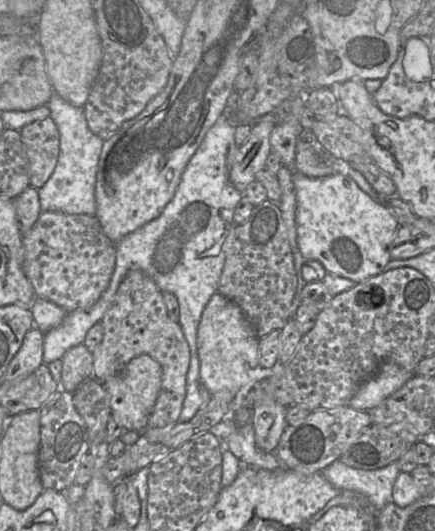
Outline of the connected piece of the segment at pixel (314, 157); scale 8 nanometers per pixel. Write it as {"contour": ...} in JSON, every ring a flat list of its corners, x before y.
{"contour":[[312,145,308,148,296,146,295,169,311,178,335,173,348,175,374,201,386,204,387,200,393,198,391,195,379,195,359,171,352,169,347,161,332,156,321,145]]}

